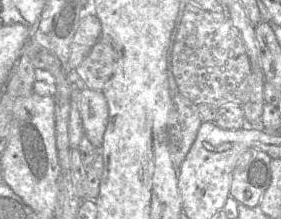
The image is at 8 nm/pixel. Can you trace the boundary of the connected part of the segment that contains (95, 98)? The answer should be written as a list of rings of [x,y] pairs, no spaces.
[[[85,88],[77,94],[84,134],[96,147],[101,147],[106,131],[109,108],[102,90]]]

